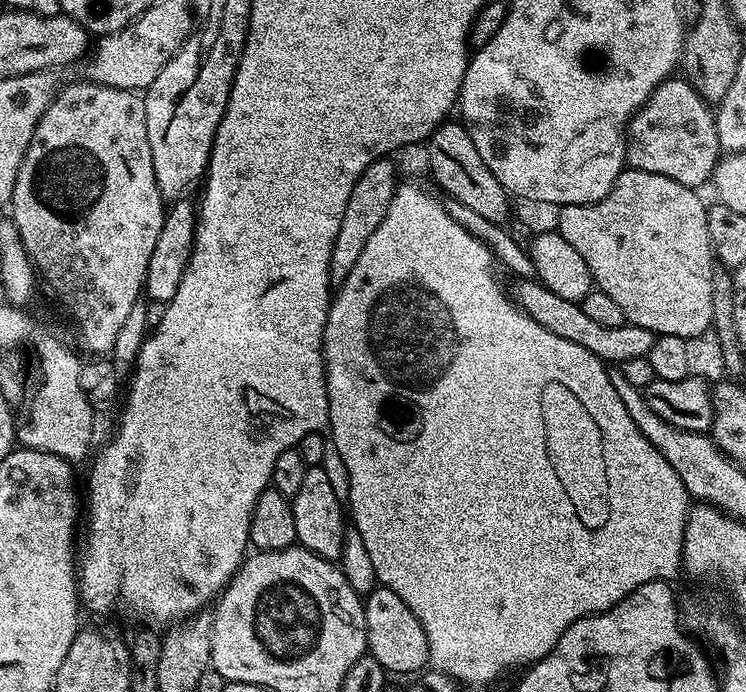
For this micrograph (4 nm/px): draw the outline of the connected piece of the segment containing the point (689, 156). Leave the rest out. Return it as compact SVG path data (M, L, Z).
M669 78L655 88L655 90L650 94L650 98L643 106L638 109L638 111L632 116L631 120L628 122L628 145L626 146L626 164L629 168L637 168L638 170L646 170L650 174L662 174L666 178L674 178L674 182L682 182L682 186L687 188L694 188L697 190L703 189L703 184L706 185L712 179L712 171L716 168L716 162L720 159L722 155L722 149L720 143L718 142L718 134L716 133L716 118L713 109L710 107L709 101L703 100L695 90L692 85L688 83L687 79L679 78Z

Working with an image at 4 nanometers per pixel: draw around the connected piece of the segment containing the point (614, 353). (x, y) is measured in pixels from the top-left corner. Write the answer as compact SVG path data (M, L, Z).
M517 279L514 284L516 285L510 288L510 296L517 308L534 318L534 322L546 326L550 334L558 334L558 338L566 338L566 342L578 342L582 350L590 350L590 354L604 361L605 365L619 366L630 358L642 358L654 346L657 337L655 332L627 322L622 326L601 326L586 315L586 310L582 310L577 301L558 298L554 290L550 290L537 279Z

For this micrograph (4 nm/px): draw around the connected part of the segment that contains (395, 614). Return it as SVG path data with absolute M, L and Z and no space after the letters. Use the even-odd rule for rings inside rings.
M377 586L371 593L363 597L364 617L366 618L366 634L368 635L367 655L378 658L385 672L417 672L423 673L429 667L428 643L426 630L422 630L422 622L414 618L414 610L394 594L394 590Z

